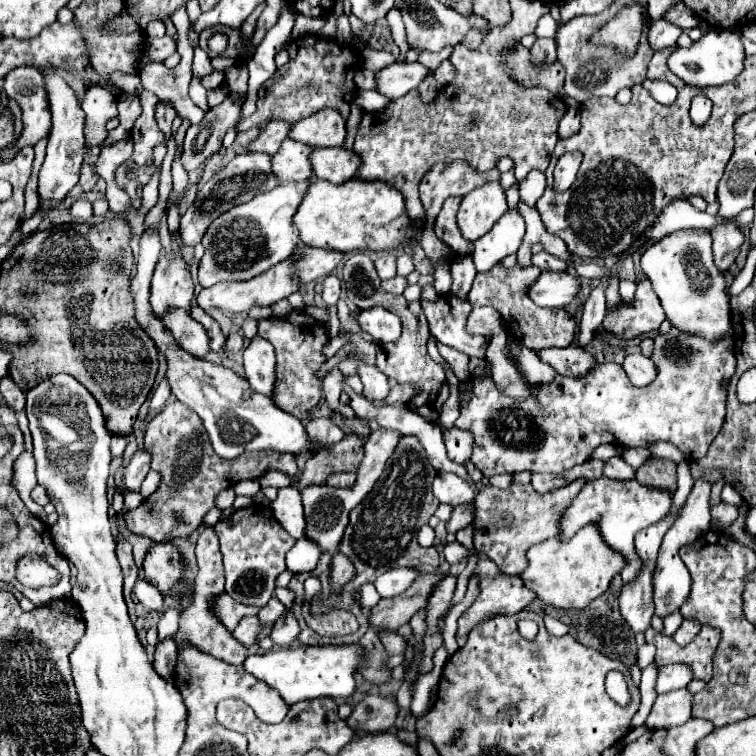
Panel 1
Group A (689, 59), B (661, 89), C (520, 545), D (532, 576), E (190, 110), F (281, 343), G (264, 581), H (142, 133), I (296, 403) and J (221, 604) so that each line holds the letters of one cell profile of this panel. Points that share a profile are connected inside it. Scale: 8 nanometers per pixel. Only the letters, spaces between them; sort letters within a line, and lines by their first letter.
A
B
C
D
E
F I
G
H
J

